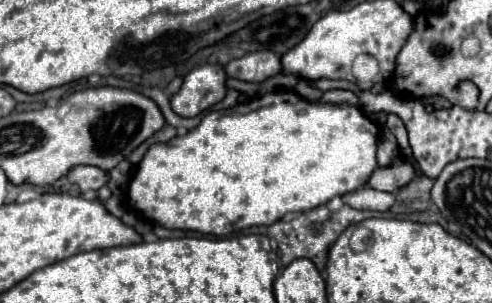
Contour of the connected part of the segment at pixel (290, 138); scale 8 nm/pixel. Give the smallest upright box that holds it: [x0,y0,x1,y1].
[129,91,379,235]

